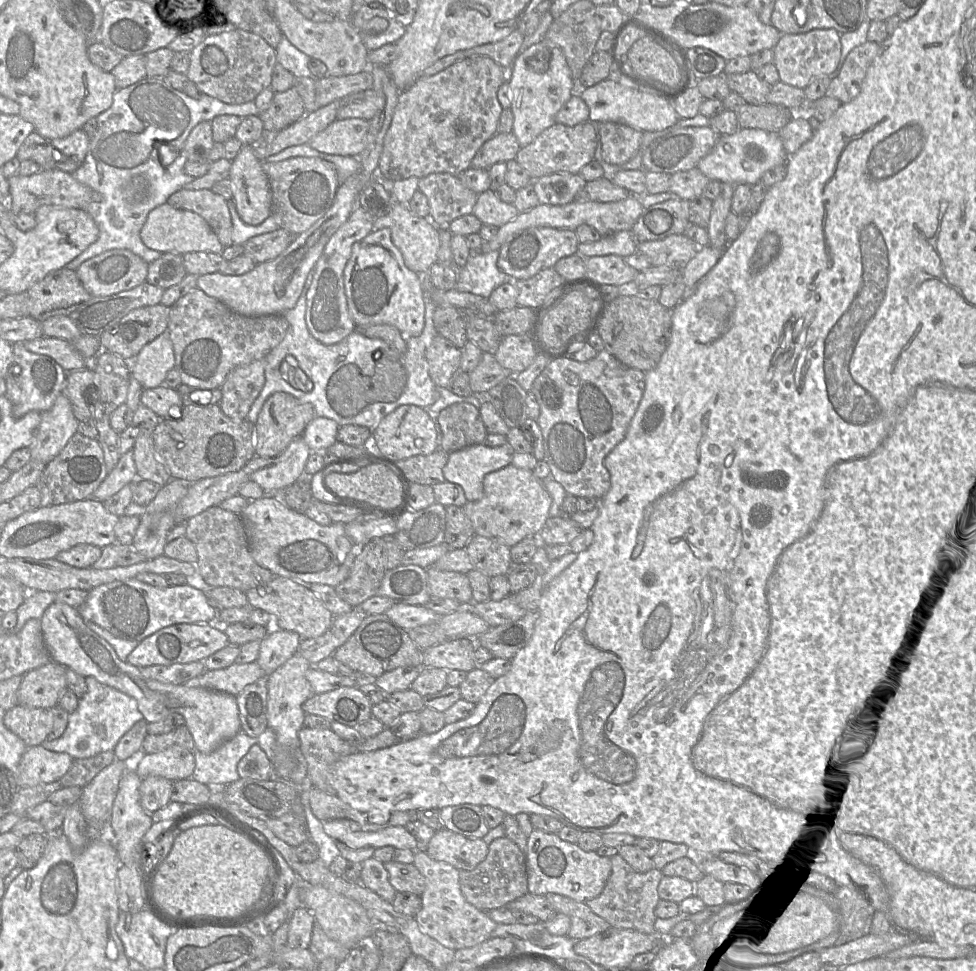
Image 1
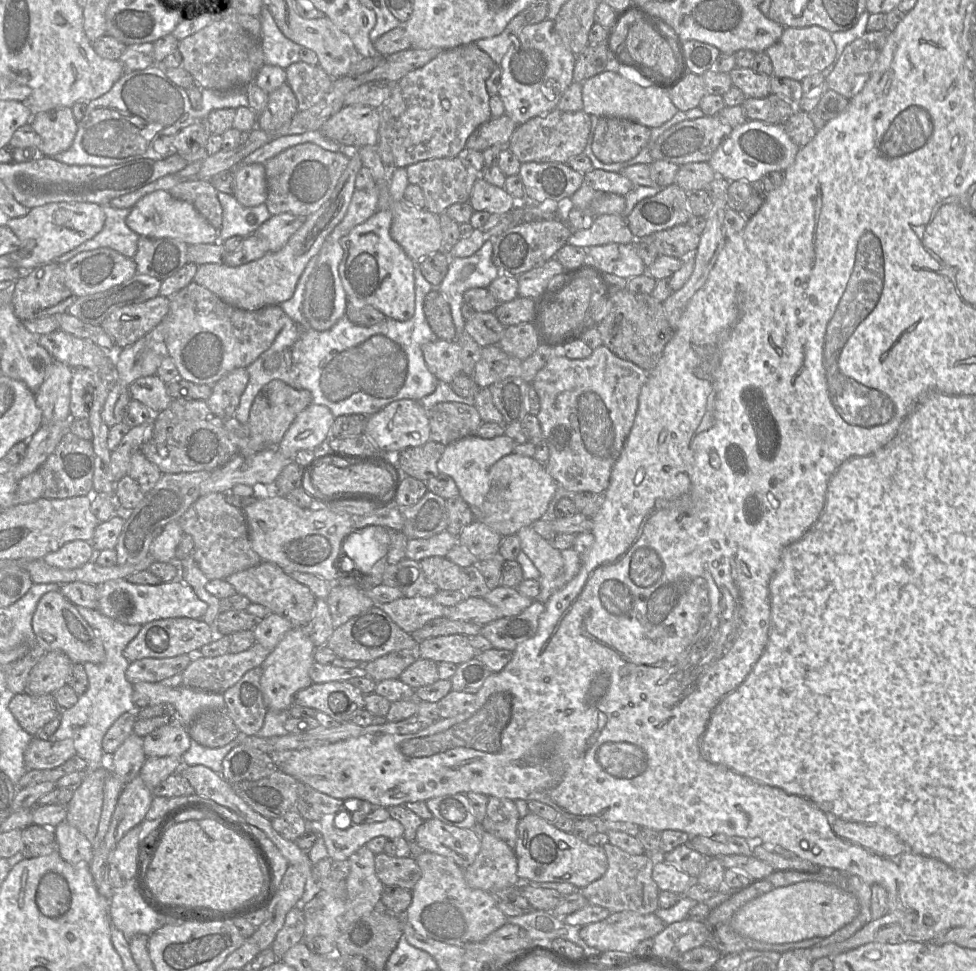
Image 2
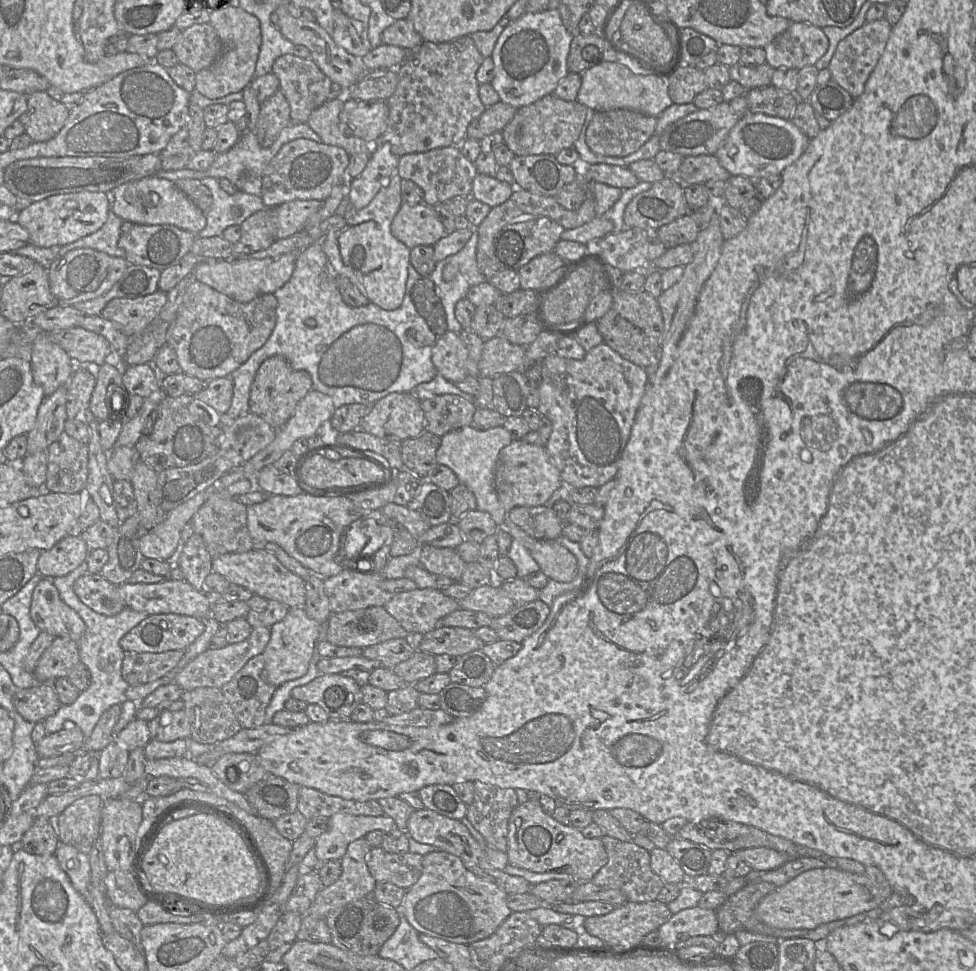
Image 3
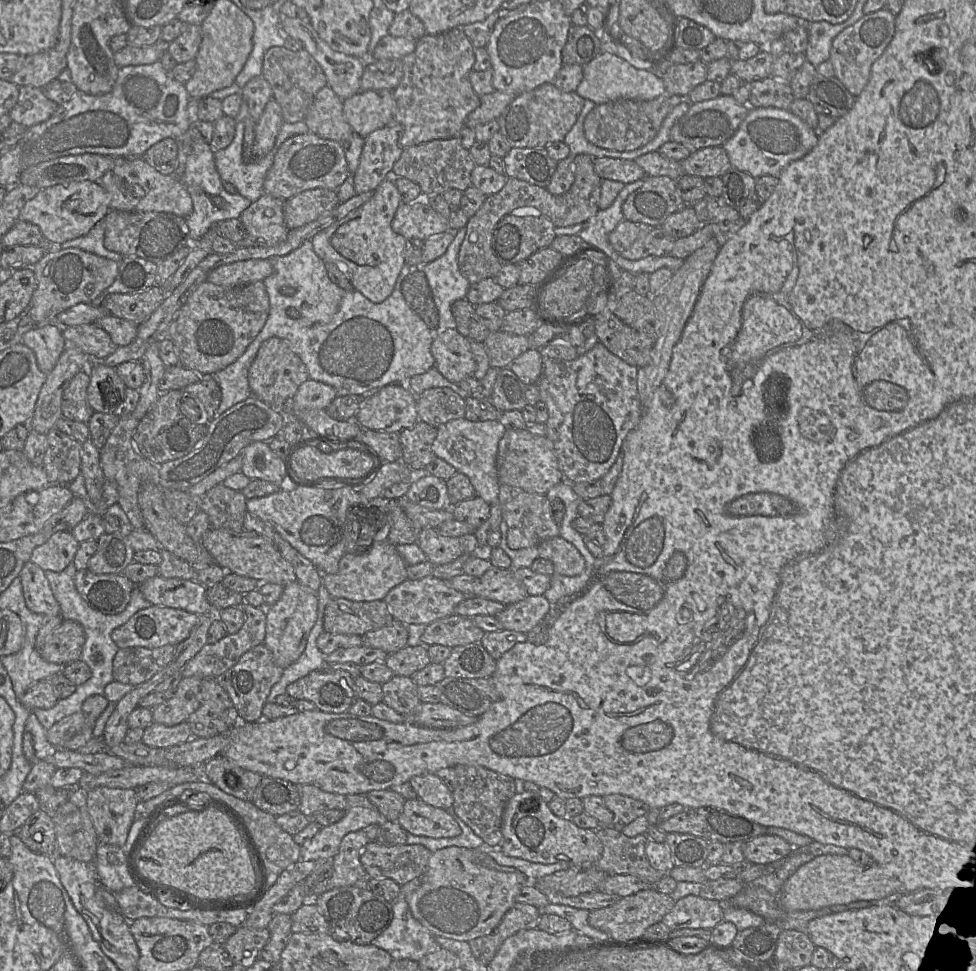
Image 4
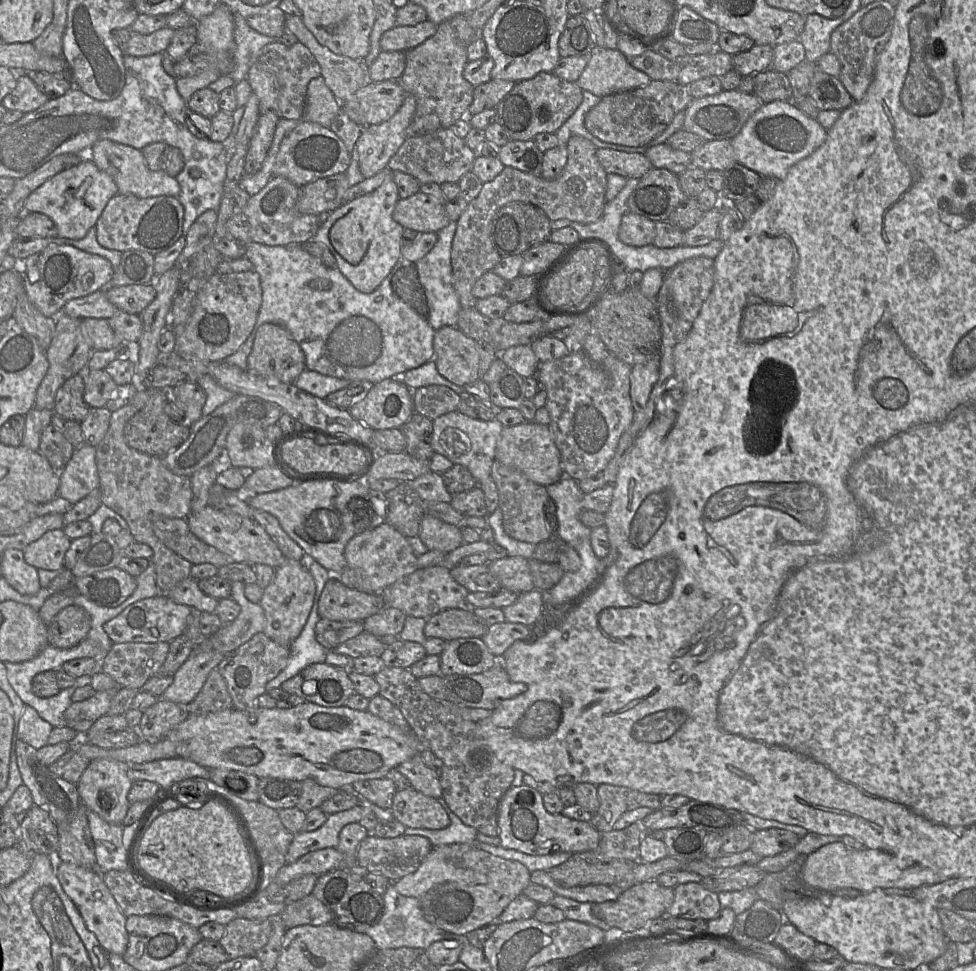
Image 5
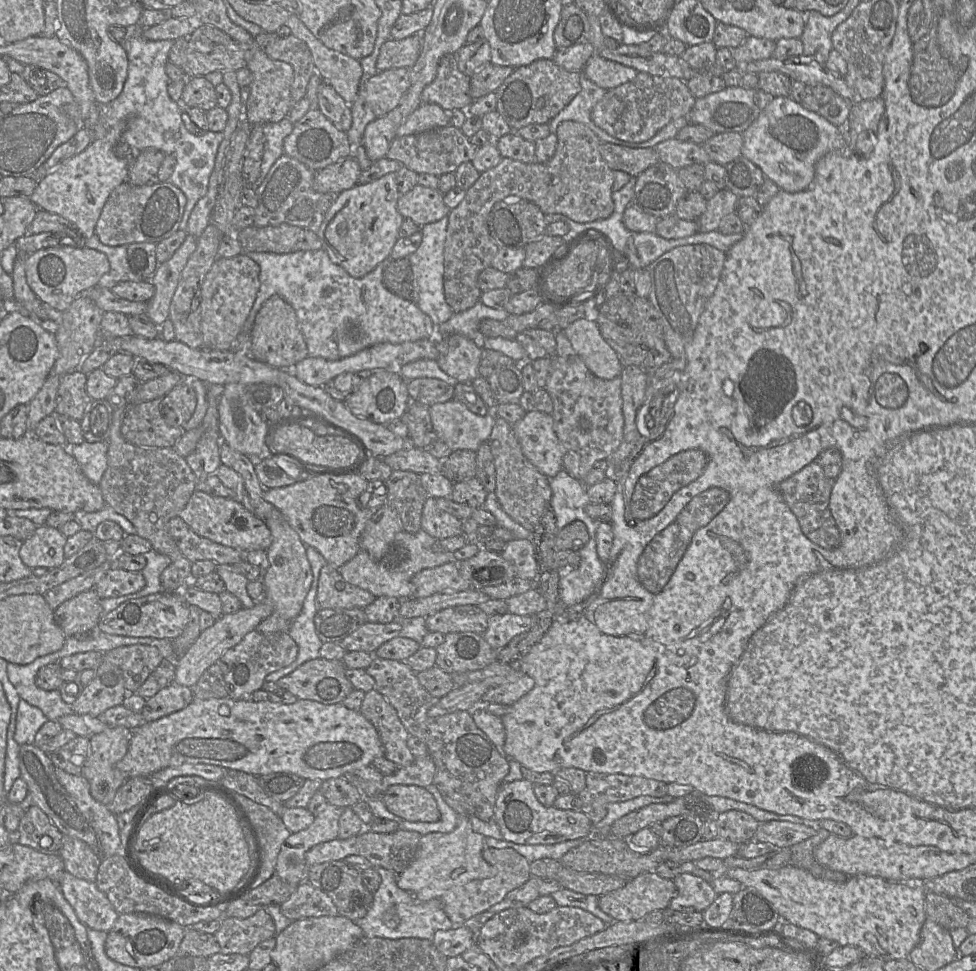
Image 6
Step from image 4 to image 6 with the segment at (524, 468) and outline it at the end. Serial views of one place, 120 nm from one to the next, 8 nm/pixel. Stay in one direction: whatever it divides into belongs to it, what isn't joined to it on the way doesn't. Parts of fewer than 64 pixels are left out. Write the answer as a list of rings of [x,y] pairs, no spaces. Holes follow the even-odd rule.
[[[538,410],[526,412],[524,417],[513,425],[514,434],[527,460],[547,478],[553,478],[563,469],[563,448],[556,436],[552,414]]]

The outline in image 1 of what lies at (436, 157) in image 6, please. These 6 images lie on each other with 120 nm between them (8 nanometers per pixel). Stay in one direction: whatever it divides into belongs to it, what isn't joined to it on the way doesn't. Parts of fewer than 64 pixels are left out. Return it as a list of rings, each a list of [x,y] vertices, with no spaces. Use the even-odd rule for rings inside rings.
[[[433,173],[420,178],[418,190],[427,197],[429,219],[437,227],[447,227],[456,218],[472,214],[478,196],[463,184],[460,175],[449,173]]]

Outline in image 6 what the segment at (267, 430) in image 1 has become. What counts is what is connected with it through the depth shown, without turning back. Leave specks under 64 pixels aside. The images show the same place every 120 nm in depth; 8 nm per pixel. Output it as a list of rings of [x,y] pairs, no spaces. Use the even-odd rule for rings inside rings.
[[[281,296],[269,297],[257,313],[250,336],[250,355],[270,366],[291,371],[298,362],[309,356],[295,310]]]

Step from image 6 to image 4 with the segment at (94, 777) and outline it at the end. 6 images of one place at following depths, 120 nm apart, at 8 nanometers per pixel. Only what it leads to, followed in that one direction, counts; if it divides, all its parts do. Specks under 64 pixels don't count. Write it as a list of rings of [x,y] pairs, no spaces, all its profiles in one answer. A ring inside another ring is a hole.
[[[96,787],[89,790],[87,810],[98,842],[124,847],[137,804],[135,789]]]

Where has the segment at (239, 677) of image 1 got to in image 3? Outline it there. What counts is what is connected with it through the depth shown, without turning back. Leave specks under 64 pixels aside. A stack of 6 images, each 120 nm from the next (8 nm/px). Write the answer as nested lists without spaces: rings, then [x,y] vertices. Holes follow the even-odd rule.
[[[253,618],[252,632],[246,640],[235,644],[228,644],[226,647],[220,649],[206,649],[188,663],[185,668],[174,677],[173,682],[181,687],[183,691],[203,687],[221,689],[252,657],[264,652],[269,639],[269,628]]]

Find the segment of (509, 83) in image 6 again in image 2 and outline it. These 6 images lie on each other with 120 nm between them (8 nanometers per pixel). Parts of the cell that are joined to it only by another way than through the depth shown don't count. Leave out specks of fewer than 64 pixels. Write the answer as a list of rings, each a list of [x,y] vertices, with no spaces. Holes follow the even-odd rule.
[[[555,109],[545,116],[534,117],[518,125],[507,144],[507,148],[521,163],[568,163],[571,158],[584,152],[590,133],[590,126],[590,115],[583,110],[564,112]]]

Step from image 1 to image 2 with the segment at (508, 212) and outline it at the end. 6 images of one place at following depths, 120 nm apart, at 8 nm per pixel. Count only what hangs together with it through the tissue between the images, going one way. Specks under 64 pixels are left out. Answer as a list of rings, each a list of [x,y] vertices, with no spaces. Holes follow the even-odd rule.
[[[481,177],[476,180],[469,203],[474,211],[486,211],[490,214],[505,214],[512,211],[516,201],[504,188],[489,184]]]

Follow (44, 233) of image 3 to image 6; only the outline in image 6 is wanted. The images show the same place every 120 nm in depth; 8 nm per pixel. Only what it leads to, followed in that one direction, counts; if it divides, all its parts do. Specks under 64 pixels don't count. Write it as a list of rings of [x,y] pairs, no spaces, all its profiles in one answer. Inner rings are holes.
[[[126,121],[110,127],[105,125],[105,136],[94,138],[84,151],[59,164],[37,183],[29,199],[38,209],[67,219],[84,239],[94,235],[96,223],[111,192],[128,178],[129,161],[115,153],[115,146],[122,142],[126,125]]]

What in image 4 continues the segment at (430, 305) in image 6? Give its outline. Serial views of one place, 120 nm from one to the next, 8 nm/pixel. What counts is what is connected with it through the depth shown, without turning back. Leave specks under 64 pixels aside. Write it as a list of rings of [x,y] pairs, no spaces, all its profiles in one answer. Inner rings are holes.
[[[465,227],[456,231],[455,238],[447,251],[439,258],[423,265],[423,272],[427,277],[439,312],[437,330],[456,328],[452,305],[457,300],[465,299],[471,286],[458,266],[458,253],[465,234]]]

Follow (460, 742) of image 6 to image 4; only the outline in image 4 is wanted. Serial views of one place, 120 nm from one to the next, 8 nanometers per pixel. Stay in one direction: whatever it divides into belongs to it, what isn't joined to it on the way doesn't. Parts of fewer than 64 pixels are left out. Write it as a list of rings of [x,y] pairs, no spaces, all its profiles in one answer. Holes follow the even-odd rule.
[[[394,675],[382,684],[383,702],[406,719],[412,717],[421,704],[418,686],[411,677]],[[460,764],[454,769],[457,787],[452,791],[452,808],[487,845],[501,847],[503,813],[508,801],[517,793],[514,779],[480,765]]]

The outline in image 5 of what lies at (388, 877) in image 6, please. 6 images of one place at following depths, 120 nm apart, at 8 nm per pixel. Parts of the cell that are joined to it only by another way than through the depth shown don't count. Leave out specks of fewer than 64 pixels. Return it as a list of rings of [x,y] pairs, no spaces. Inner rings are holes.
[[[393,883],[389,884],[382,897],[385,904],[385,912],[380,922],[368,929],[366,932],[366,934],[375,942],[378,949],[395,949],[401,947],[409,947],[426,950],[433,942],[445,939],[445,933],[449,933],[438,928],[425,918],[420,906],[419,899],[399,894],[395,890]]]

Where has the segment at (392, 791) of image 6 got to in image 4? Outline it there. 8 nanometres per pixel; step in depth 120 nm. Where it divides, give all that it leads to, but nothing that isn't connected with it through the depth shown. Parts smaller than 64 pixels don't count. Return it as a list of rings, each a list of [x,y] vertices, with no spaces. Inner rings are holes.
[[[419,798],[405,801],[397,822],[407,833],[415,836],[450,838],[461,833],[460,826],[446,810]]]

